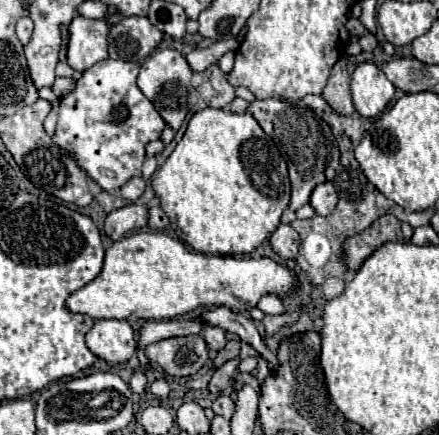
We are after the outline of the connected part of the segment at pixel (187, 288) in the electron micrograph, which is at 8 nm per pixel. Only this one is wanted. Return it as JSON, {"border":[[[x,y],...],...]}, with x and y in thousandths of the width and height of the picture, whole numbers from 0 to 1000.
{"border":[[[314,533],[264,552],[237,589],[232,625],[159,676],[150,708],[169,722],[228,731],[323,731],[378,736],[428,722],[456,703],[515,703],[533,717],[560,722],[588,699],[601,676],[647,680],[670,657],[670,630],[620,593],[528,593],[469,589],[437,579],[410,552],[374,533]]]}

